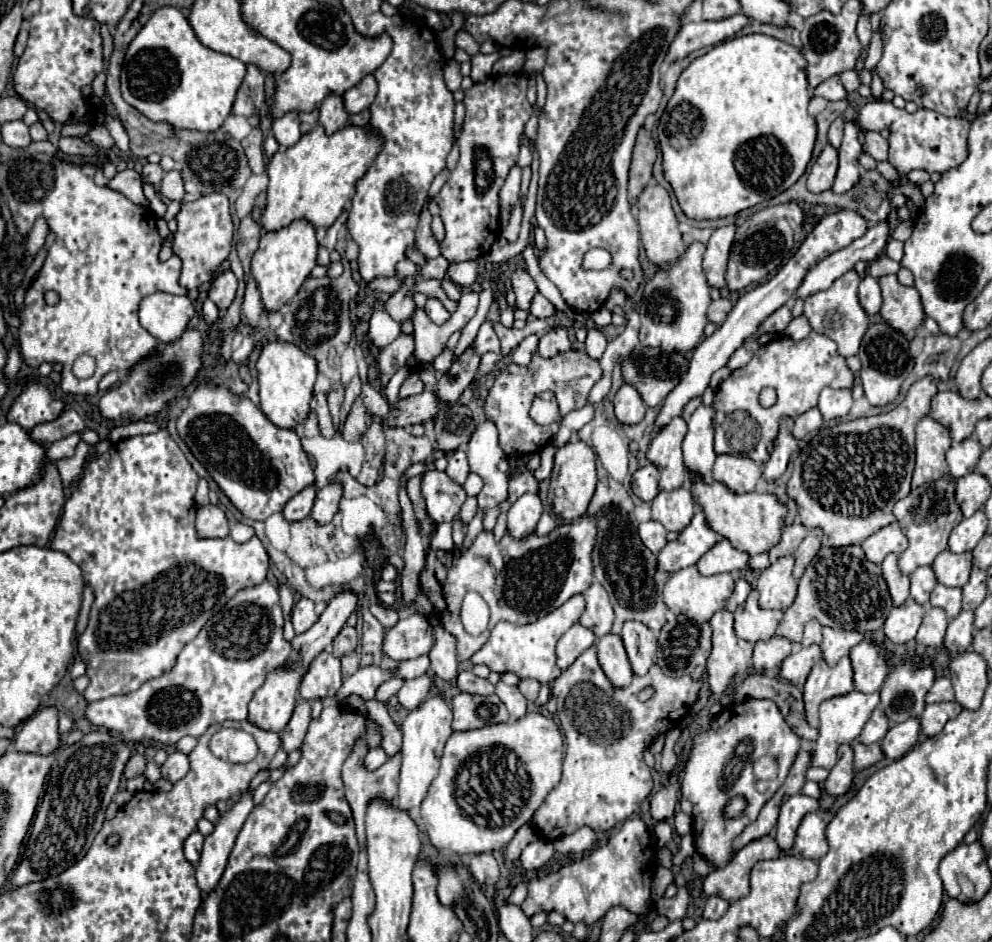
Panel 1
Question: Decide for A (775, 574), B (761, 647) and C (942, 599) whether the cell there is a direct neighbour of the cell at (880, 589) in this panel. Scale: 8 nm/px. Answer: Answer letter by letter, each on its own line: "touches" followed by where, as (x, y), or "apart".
A: touches (794, 598)
B: touches (786, 638)
C: apart

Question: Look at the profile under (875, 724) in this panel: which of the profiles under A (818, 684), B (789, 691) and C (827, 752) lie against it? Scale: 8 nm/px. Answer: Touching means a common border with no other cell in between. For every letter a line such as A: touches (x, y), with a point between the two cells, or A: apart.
A: apart
B: apart
C: touches (867, 721)

